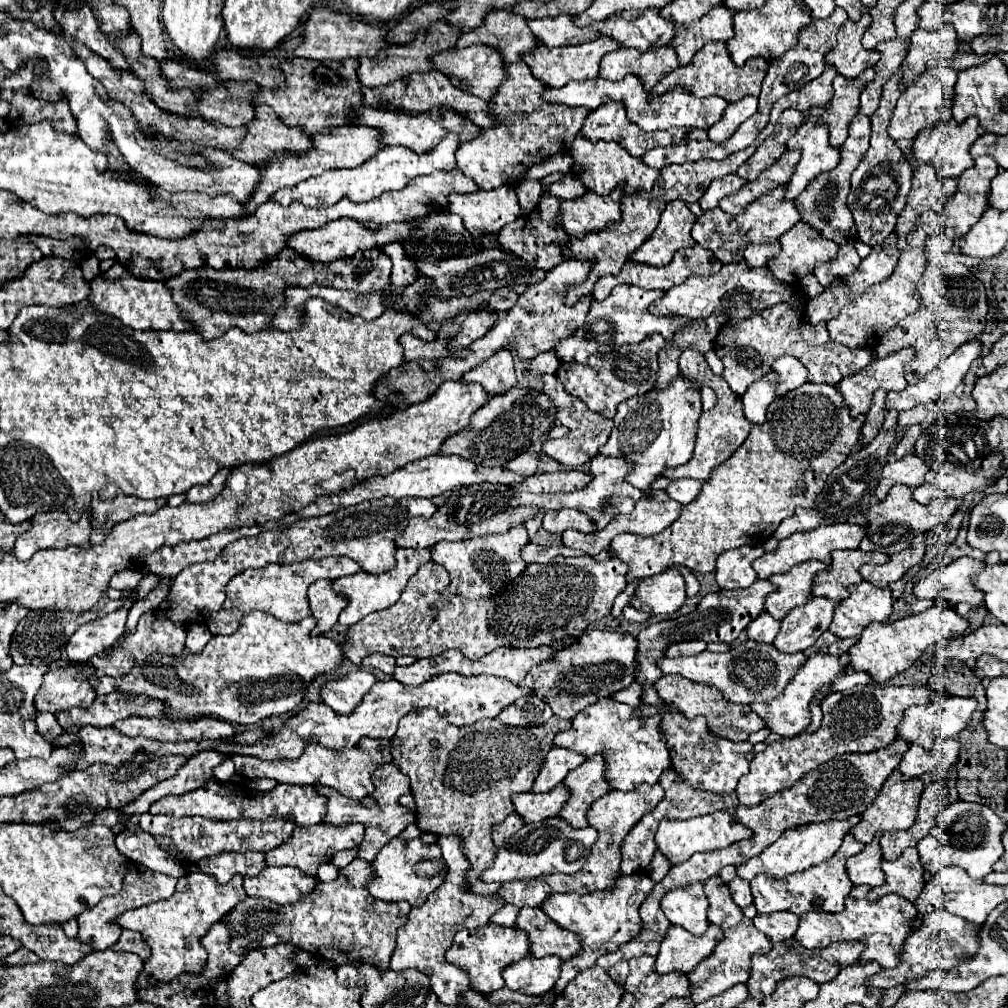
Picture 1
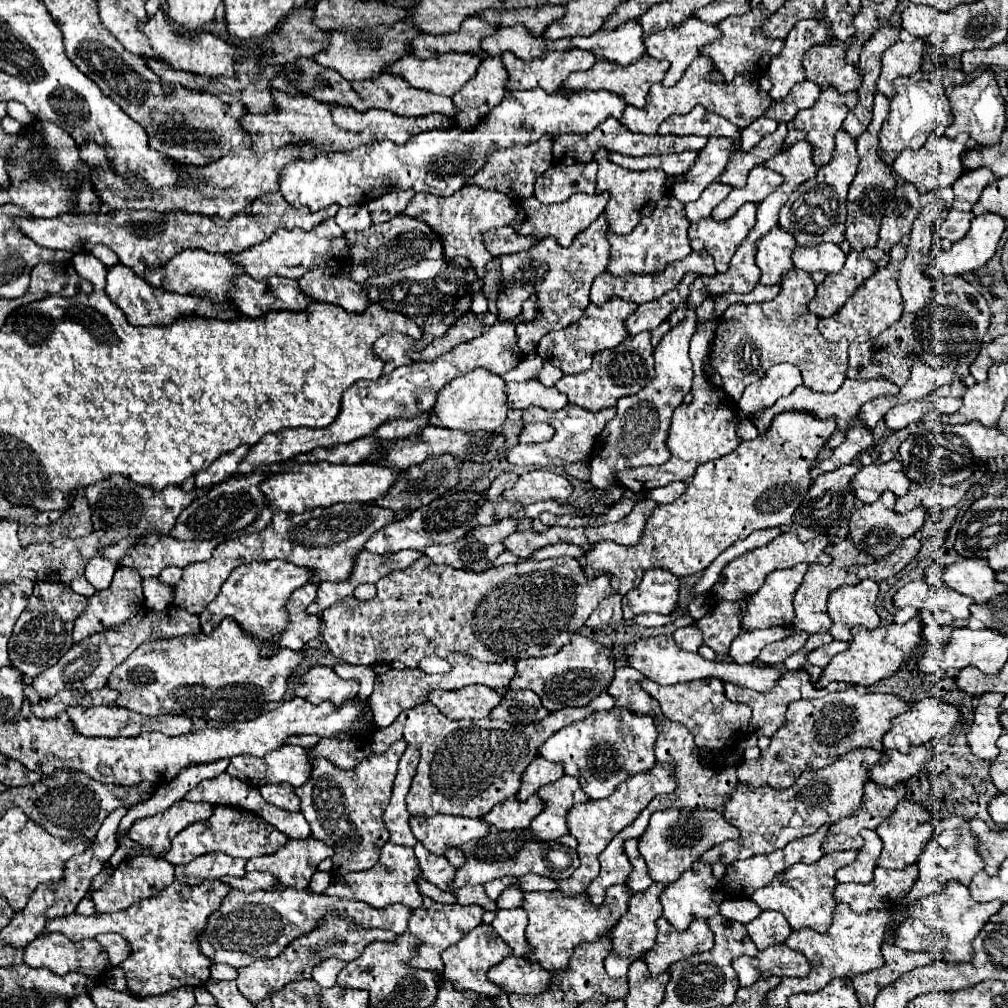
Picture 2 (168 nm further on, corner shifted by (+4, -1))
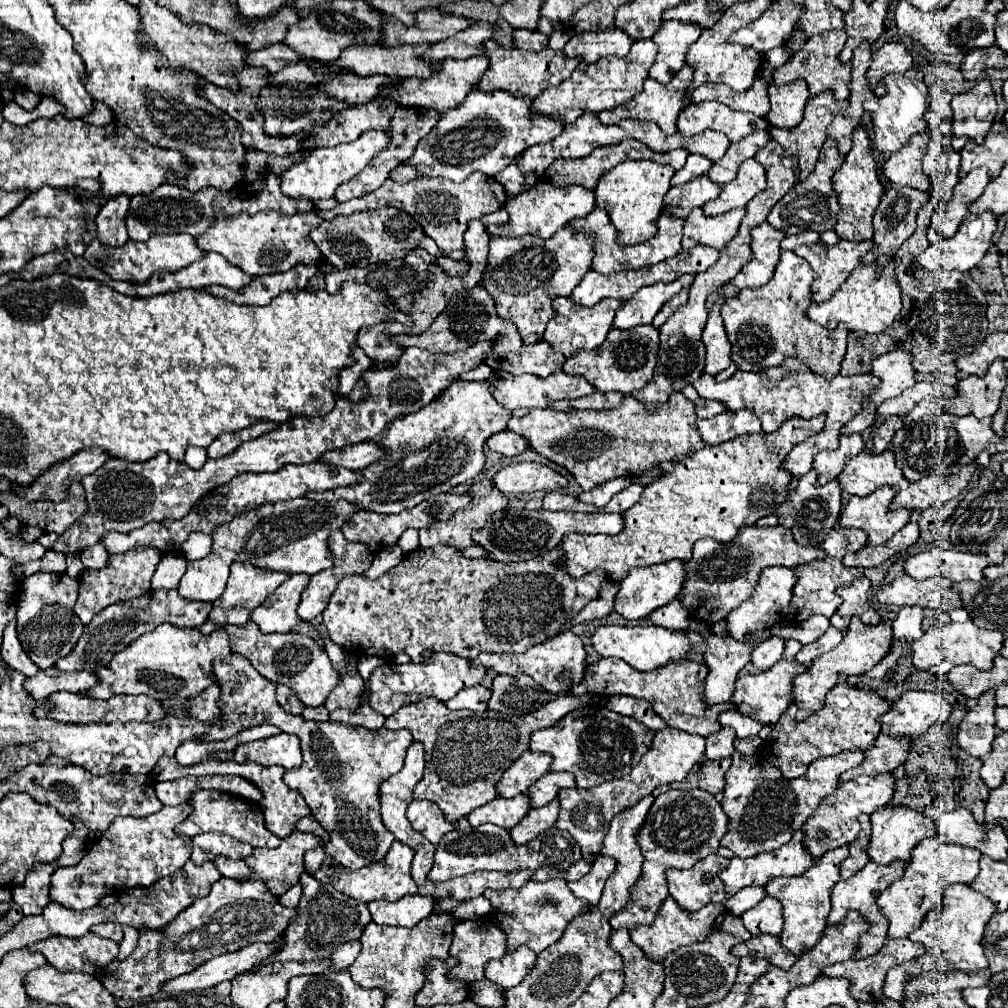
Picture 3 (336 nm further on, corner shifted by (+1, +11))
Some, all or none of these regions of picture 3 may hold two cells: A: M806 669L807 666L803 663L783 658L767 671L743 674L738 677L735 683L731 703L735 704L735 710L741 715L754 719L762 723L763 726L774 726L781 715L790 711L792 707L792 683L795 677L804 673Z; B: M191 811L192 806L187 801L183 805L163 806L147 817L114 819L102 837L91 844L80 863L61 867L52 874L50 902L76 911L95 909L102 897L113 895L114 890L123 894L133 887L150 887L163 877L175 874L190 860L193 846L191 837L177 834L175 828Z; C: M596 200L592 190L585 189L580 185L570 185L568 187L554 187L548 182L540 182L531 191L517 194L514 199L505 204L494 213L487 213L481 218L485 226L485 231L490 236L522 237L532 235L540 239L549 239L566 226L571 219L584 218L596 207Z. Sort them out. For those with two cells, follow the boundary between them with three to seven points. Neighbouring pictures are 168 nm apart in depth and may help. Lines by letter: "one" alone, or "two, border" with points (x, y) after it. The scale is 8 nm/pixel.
A: one
B: one
C: two, border (505, 207), (508, 214), (506, 222), (501, 224), (491, 223), (485, 226)

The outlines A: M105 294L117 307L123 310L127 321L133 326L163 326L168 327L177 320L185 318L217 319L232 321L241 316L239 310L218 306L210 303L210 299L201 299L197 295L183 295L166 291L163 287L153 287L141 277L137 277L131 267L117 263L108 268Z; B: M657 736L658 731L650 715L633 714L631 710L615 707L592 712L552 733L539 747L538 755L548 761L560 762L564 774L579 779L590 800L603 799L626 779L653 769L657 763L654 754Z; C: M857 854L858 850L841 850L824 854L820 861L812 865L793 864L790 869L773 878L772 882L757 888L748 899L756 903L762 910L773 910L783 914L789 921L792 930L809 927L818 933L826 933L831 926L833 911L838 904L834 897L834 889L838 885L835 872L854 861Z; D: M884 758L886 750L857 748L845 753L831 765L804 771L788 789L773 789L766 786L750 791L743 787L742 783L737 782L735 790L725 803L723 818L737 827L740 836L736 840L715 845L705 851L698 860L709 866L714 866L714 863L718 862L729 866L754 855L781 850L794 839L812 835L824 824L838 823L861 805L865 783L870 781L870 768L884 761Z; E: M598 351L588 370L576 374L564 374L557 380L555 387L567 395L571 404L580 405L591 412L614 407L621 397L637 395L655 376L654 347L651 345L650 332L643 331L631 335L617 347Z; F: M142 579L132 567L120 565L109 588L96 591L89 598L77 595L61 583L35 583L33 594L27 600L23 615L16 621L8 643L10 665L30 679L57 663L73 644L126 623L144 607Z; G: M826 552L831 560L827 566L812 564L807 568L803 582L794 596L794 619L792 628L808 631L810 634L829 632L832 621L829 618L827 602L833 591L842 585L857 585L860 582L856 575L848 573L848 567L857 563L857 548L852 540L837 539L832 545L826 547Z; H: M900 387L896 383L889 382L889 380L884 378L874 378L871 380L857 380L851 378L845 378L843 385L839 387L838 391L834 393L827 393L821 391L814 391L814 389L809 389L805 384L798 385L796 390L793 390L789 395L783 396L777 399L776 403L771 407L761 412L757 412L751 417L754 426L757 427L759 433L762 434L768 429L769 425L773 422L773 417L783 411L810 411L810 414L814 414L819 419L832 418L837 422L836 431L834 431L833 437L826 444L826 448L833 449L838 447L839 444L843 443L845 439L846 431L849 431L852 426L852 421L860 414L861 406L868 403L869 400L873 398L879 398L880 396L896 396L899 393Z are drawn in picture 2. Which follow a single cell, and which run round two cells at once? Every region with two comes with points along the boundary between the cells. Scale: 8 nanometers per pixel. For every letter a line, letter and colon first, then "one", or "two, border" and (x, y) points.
A: one
B: one
C: one
D: one
E: one
F: two, border (88, 598), (84, 609), (74, 619), (71, 630), (71, 638), (74, 643)
G: one
H: one

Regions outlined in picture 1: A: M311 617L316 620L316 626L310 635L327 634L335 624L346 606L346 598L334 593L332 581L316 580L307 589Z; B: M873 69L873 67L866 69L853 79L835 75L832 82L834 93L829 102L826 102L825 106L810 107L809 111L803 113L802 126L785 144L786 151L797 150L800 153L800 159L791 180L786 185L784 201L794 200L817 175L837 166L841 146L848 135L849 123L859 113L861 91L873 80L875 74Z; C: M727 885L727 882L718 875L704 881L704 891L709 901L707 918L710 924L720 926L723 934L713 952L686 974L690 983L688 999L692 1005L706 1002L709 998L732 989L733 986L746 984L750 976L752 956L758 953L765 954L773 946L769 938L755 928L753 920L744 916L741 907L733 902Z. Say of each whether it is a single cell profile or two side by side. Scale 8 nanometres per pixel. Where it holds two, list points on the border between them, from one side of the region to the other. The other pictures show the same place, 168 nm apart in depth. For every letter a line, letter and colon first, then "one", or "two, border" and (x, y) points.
A: one
B: two, border (803, 123), (813, 119), (823, 124), (827, 130), (829, 143), (839, 149)
C: one

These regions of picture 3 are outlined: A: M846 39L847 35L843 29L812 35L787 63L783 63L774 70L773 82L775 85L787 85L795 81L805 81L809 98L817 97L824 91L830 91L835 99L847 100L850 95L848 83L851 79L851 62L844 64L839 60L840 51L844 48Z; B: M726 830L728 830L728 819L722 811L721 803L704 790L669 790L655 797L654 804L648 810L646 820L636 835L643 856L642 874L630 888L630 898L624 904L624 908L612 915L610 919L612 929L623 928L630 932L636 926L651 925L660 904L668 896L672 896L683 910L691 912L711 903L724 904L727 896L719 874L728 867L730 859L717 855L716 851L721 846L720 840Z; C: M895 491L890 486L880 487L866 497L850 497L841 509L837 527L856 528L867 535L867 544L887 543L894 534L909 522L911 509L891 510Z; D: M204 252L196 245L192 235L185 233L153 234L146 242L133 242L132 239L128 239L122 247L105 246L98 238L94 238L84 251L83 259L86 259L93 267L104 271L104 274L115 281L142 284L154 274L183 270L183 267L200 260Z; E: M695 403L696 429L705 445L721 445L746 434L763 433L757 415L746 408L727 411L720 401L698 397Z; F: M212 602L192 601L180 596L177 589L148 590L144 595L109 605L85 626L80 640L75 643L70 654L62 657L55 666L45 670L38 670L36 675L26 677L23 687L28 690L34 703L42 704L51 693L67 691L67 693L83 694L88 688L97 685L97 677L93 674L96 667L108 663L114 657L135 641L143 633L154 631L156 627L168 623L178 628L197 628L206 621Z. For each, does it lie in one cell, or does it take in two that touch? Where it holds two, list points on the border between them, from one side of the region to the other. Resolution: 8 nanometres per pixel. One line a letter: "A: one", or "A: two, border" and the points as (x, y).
A: one
B: two, border (715, 853), (709, 853), (689, 868), (668, 868), (664, 873), (669, 895)
C: one
D: one
E: two, border (725, 410), (714, 416), (697, 418)
F: two, border (54, 666), (65, 671), (88, 670), (92, 672)

